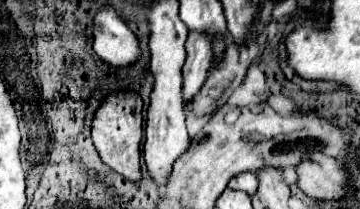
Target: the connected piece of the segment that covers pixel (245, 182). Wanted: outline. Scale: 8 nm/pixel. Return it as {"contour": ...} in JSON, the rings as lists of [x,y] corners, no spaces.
{"contour":[[[240,173],[236,177],[232,177],[232,181],[228,183],[230,189],[240,189],[246,193],[254,193],[256,191],[256,175],[254,173]]]}

